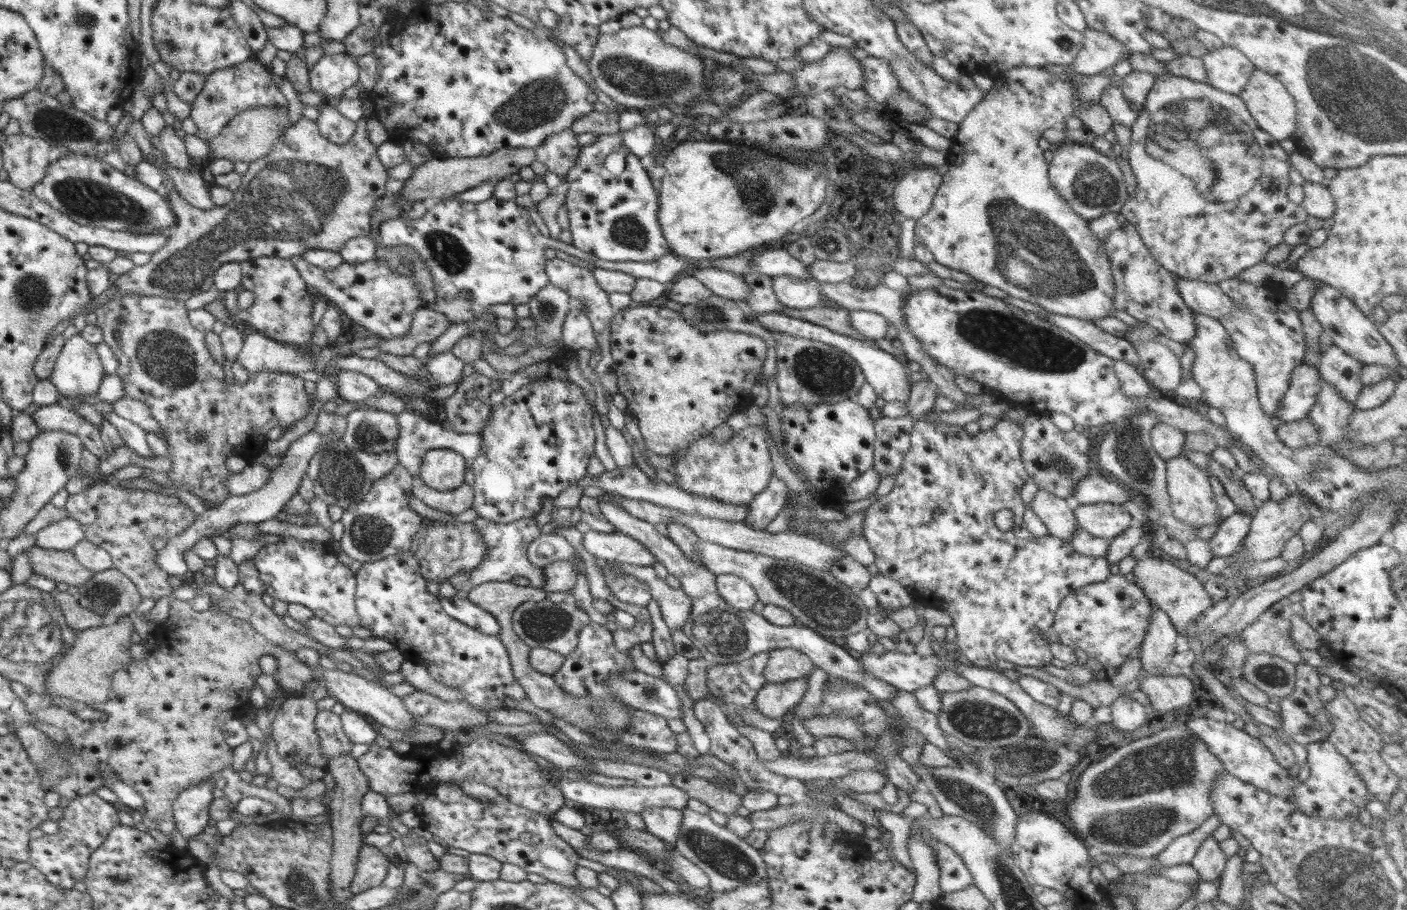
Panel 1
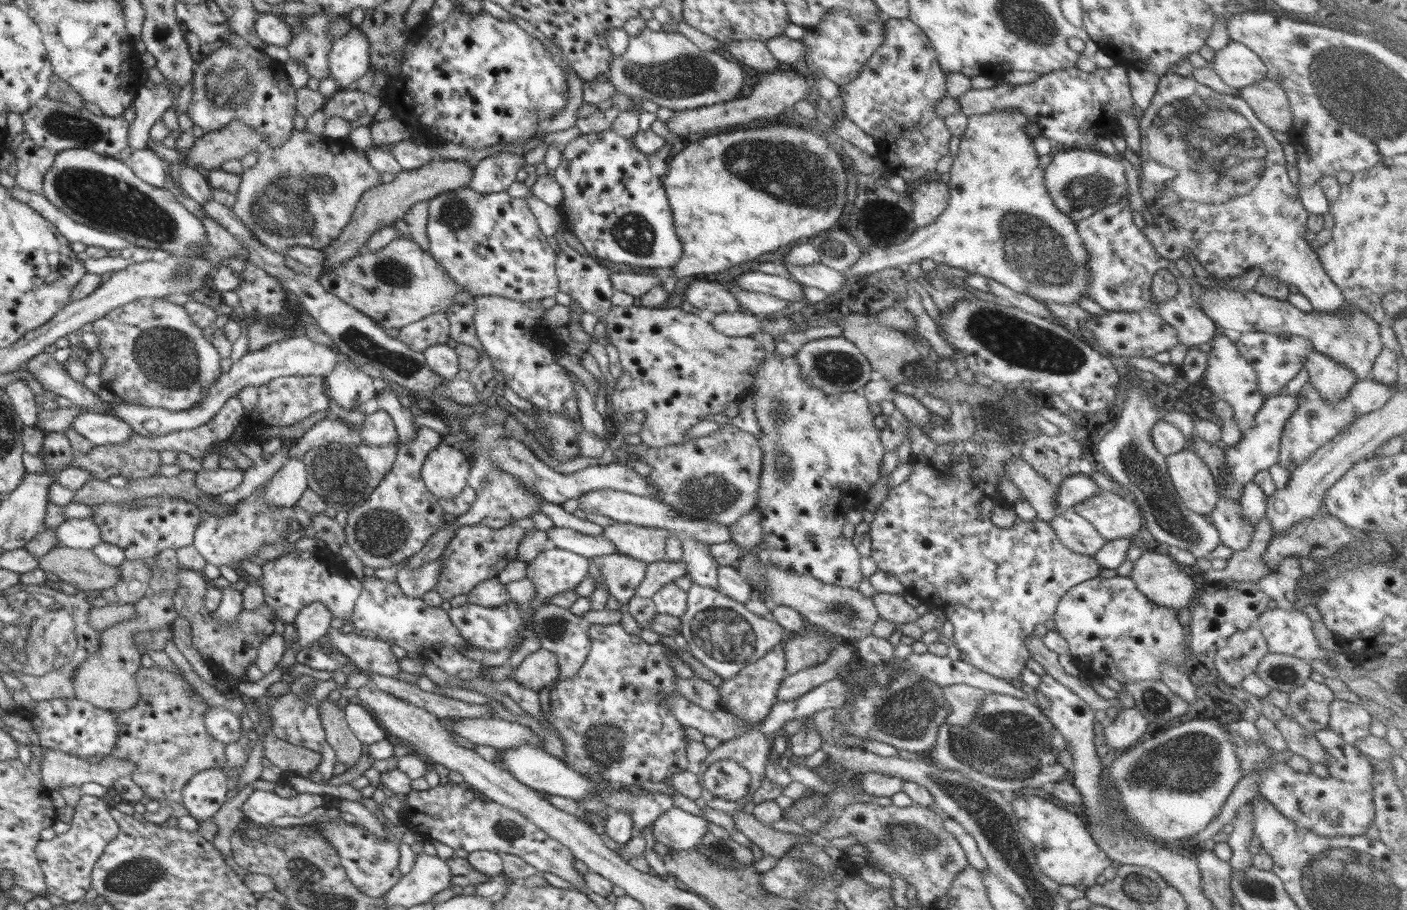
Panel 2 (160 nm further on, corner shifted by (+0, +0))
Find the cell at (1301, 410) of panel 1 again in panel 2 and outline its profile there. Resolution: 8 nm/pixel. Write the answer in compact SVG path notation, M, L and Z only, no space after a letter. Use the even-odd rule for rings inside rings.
M1298 395L1280 396L1266 399L1264 405L1254 418L1254 426L1246 432L1242 432L1242 438L1234 446L1227 446L1225 453L1225 483L1216 482L1219 498L1232 502L1238 502L1242 497L1243 486L1249 483L1257 472L1268 470L1273 464L1279 461L1279 445L1281 430L1292 412L1298 408Z

